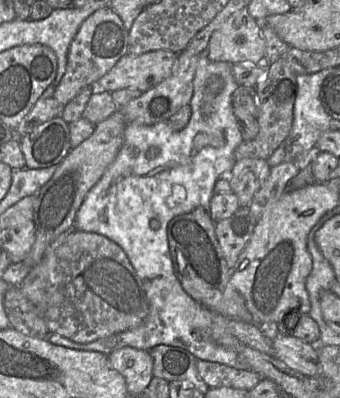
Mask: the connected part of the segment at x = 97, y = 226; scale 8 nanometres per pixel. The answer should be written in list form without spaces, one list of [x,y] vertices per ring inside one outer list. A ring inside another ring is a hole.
[[[206,53],[199,55],[188,124],[181,130],[175,130],[167,120],[154,125],[128,123],[123,145],[115,160],[87,193],[75,218],[74,228],[77,231],[102,235],[124,250],[147,294],[148,317],[135,328],[90,343],[77,343],[49,333],[47,341],[50,343],[69,349],[97,351],[107,356],[123,347],[149,351],[158,345],[168,345],[186,349],[198,360],[250,370],[238,352],[243,344],[216,324],[213,311],[199,304],[183,289],[175,274],[168,245],[169,222],[197,207],[208,207],[217,180],[229,174],[236,162],[235,149],[243,142],[232,107],[232,95],[239,87],[232,74],[233,65],[212,61]],[[211,77],[221,78],[223,88],[212,104],[206,104],[203,93]],[[151,147],[158,149],[154,159],[148,159],[146,155]]]

